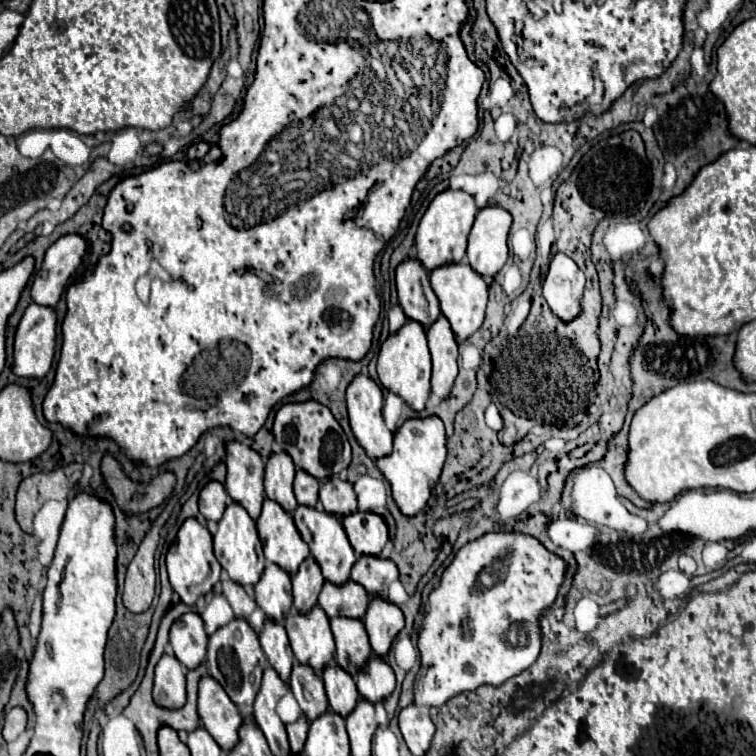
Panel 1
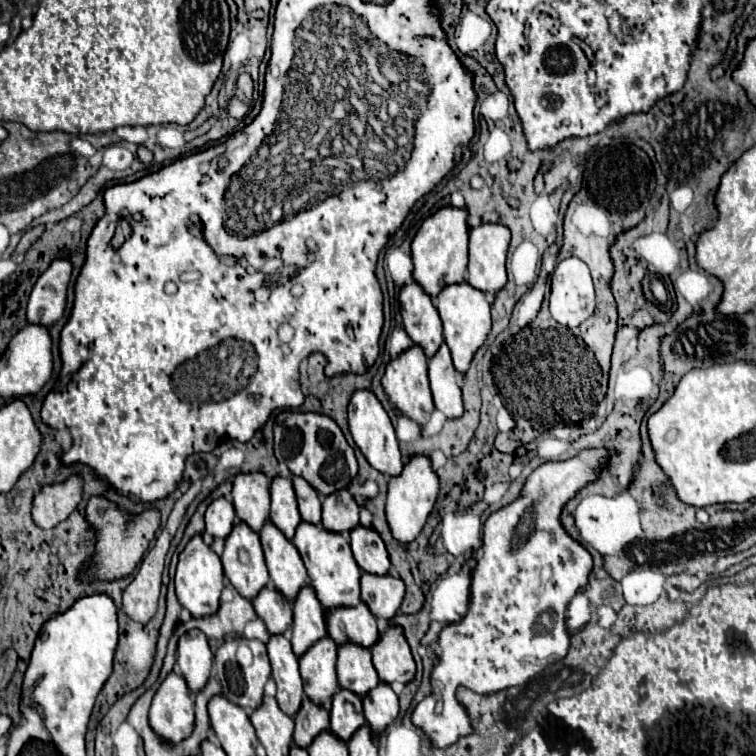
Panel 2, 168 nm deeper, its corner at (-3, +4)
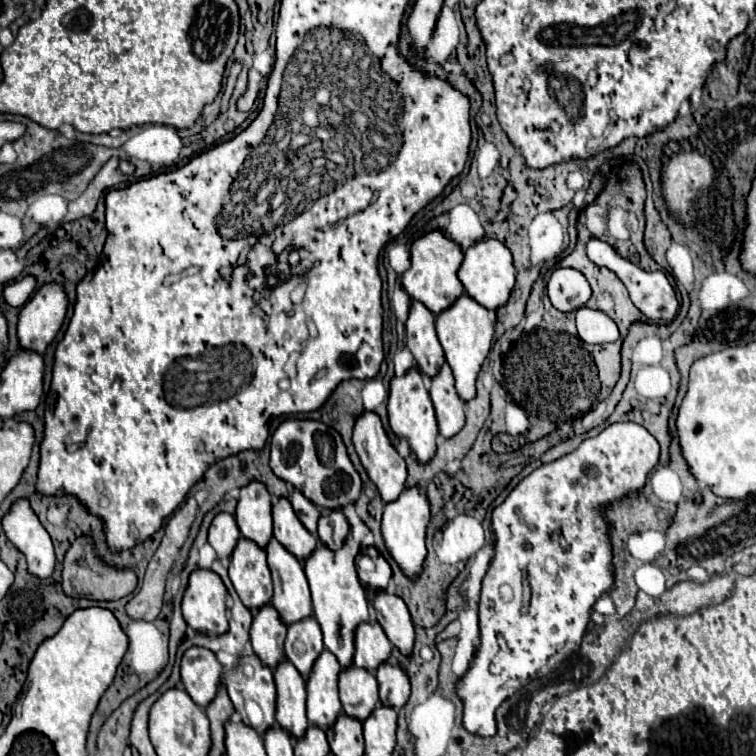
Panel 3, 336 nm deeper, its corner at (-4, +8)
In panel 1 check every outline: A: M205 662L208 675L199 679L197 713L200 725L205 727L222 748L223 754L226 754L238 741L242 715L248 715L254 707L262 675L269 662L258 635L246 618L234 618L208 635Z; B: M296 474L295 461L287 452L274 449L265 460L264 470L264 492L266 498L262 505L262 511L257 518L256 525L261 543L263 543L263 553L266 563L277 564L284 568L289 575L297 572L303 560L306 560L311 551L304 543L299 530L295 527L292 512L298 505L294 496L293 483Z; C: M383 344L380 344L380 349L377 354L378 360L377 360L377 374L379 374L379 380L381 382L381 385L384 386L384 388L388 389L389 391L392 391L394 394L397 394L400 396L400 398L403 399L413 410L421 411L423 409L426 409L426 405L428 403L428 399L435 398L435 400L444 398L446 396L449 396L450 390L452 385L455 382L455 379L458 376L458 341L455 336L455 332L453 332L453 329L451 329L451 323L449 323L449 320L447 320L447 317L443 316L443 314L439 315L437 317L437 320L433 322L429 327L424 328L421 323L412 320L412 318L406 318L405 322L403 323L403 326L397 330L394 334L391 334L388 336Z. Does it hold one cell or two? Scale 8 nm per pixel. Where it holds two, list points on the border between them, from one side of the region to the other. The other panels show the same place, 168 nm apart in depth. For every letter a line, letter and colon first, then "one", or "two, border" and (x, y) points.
A: two, border (208, 675), (222, 687), (226, 695), (243, 713)
B: two, border (266, 498), (274, 499), (291, 512)
C: two, border (426, 328), (425, 337), (431, 358), (431, 375), (429, 378), (431, 396)

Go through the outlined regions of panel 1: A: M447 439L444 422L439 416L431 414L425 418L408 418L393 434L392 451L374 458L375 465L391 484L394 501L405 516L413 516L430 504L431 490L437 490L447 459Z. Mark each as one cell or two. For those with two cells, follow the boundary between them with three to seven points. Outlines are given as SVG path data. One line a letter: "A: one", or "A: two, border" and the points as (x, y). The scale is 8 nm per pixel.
A: one

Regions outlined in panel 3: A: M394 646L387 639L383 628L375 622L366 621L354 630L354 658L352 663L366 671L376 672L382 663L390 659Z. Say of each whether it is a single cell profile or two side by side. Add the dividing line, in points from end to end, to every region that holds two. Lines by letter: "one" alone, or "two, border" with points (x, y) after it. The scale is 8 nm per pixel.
A: one

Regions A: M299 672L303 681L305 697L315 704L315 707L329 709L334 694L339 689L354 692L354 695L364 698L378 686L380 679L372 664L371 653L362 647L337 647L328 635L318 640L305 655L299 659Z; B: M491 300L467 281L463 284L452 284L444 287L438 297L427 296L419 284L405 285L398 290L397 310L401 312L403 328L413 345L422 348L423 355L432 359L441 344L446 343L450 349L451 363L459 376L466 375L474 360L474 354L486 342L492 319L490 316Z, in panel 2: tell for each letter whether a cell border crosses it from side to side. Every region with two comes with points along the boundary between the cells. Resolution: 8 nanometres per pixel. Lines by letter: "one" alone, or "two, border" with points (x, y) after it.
A: two, border (339, 647), (336, 651), (335, 663), (339, 688)
B: two, border (434, 300), (434, 306), (441, 321), (444, 342)

